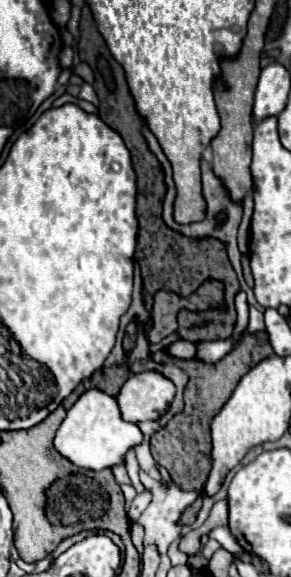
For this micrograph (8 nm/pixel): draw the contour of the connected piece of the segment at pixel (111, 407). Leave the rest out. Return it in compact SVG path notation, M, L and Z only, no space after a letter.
M87 389L67 411L61 427L55 435L55 449L83 469L101 471L105 467L113 467L123 461L125 453L141 443L141 431L137 425L127 423L121 419L119 407L115 397L99 391L99 389Z

